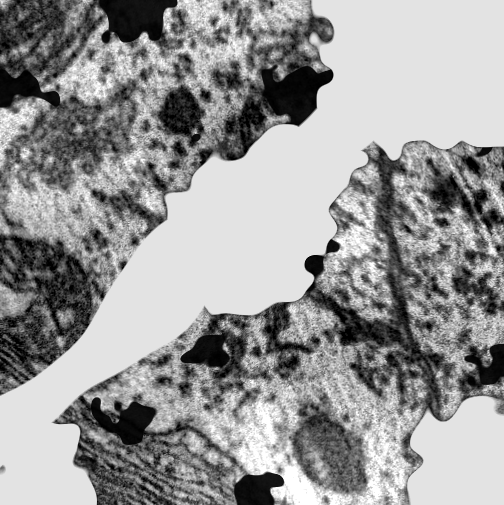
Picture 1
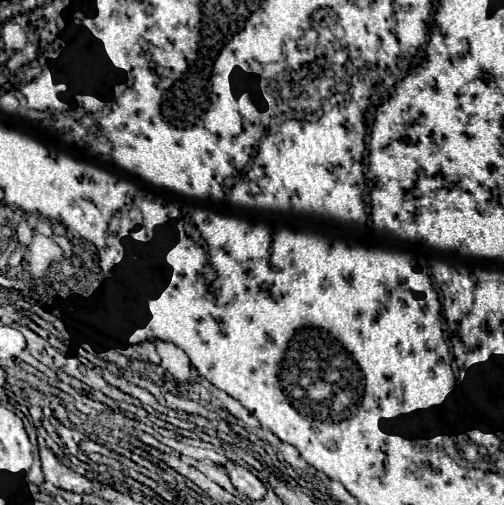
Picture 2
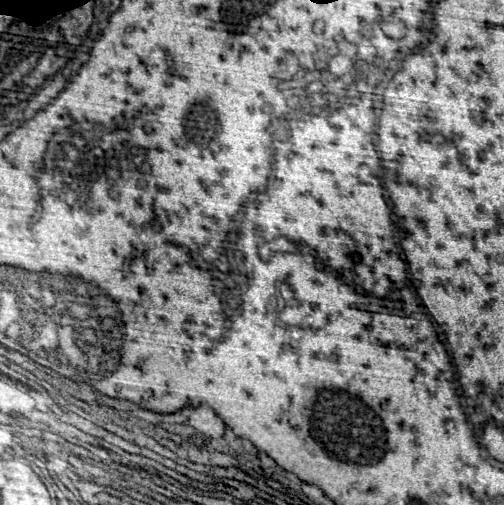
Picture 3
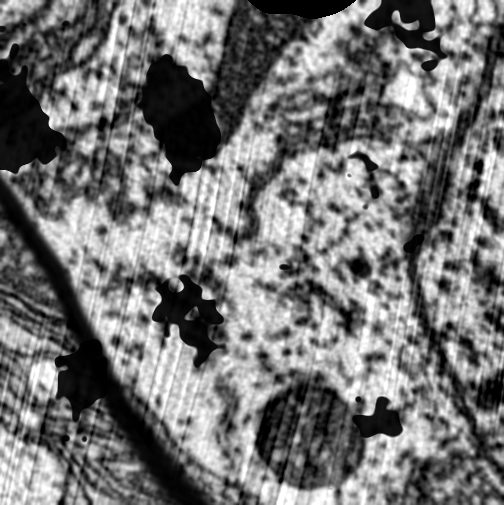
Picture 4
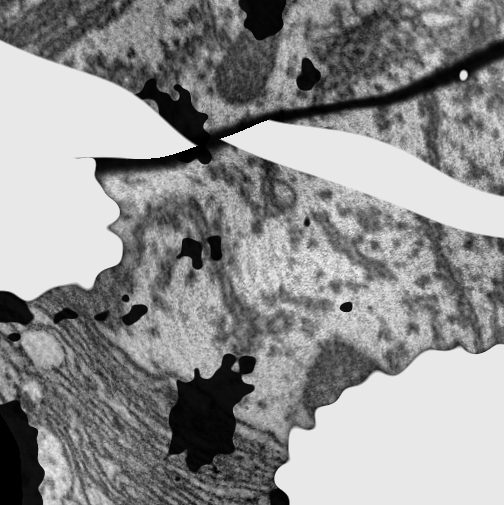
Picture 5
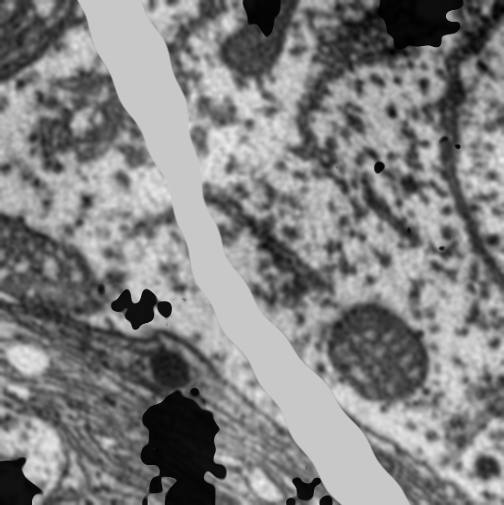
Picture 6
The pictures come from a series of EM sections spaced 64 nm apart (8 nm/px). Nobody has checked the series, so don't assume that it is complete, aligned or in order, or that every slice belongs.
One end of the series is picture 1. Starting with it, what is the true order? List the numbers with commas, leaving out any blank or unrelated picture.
1, 3, 2, 5, 6, 4

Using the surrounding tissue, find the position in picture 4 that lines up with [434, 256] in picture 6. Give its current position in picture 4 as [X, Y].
[383, 342]

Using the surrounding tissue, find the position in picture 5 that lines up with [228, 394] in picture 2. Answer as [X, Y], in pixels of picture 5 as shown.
[261, 429]

